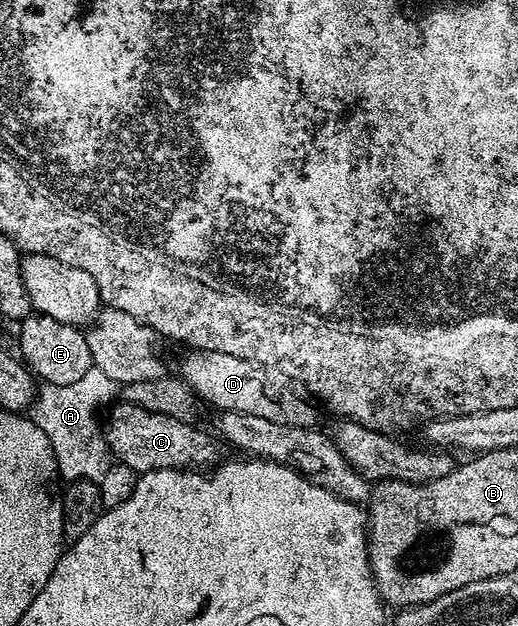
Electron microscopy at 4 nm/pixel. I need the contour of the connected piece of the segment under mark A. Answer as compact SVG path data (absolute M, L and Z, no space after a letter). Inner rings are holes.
M93 366L74 384L41 385L32 399L30 417L42 432L46 432L46 440L50 440L50 448L54 448L54 460L60 469L61 479L75 480L90 478L98 480L107 472L110 465L108 442L104 438L101 419L96 419L100 405L111 396L114 383L106 378L102 368Z

